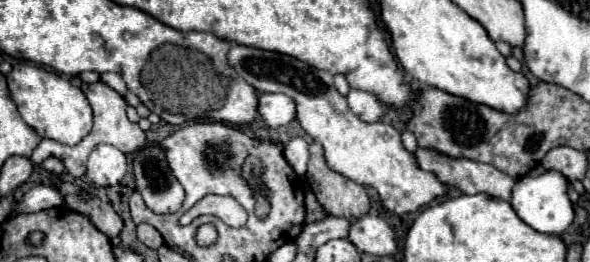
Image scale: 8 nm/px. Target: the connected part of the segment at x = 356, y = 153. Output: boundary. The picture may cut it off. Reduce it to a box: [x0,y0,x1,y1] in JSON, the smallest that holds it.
[227,45,449,215]

